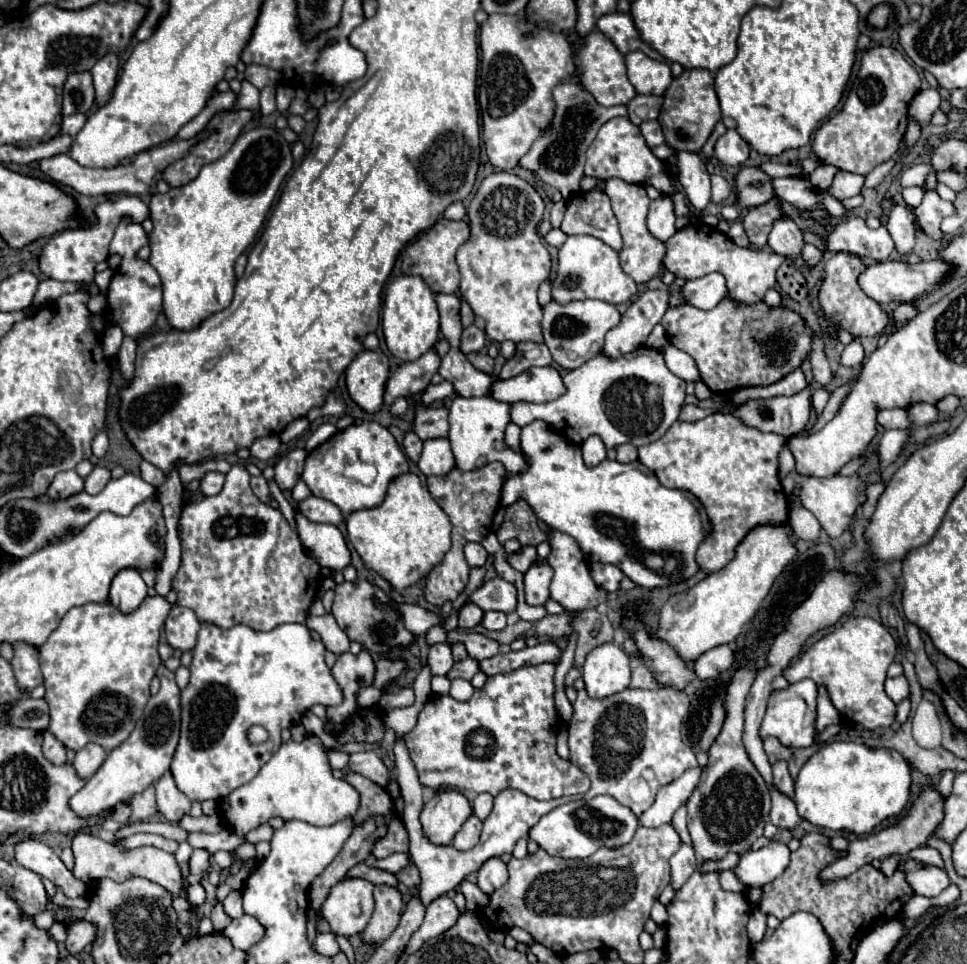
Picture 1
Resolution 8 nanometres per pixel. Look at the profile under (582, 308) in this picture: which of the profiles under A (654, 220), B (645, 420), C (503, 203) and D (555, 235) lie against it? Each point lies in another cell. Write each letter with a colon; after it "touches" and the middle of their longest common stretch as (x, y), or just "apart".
A: apart
B: touches (581, 365)
C: touches (540, 322)
D: apart

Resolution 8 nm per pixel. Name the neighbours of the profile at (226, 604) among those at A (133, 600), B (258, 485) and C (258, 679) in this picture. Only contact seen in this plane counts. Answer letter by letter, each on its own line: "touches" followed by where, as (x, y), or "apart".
A: apart
B: touches (255, 494)
C: touches (251, 627)

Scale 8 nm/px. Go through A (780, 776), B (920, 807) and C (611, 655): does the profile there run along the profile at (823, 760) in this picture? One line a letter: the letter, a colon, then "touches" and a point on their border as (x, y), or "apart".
A: touches (793, 789)
B: touches (904, 811)
C: apart

